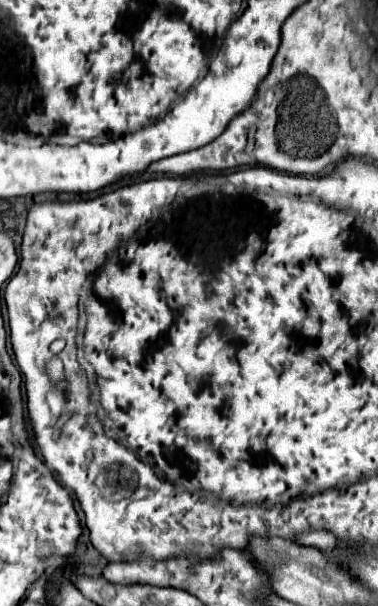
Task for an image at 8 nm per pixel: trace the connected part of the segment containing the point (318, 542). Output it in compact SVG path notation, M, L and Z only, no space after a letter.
M310 531L306 535L298 537L300 545L310 545L310 547L318 547L322 551L326 551L326 547L336 547L336 539L334 535L330 535L328 531Z

